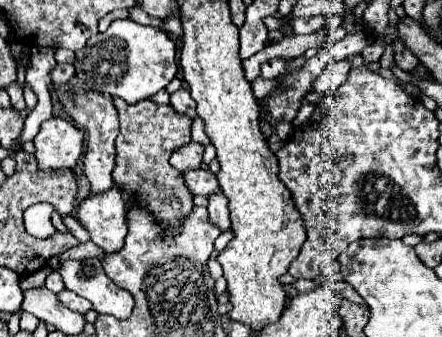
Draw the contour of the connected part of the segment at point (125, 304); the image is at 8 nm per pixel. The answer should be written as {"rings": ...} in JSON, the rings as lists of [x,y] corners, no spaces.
{"rings":[[[87,258],[87,260],[81,260],[81,262],[69,260],[69,262],[65,262],[65,264],[59,266],[59,272],[61,272],[61,276],[63,276],[65,288],[69,288],[69,290],[73,290],[75,294],[87,298],[99,314],[111,314],[111,316],[115,316],[115,318],[119,318],[119,320],[127,320],[127,318],[131,316],[133,306],[135,306],[133,296],[131,296],[127,290],[119,288],[119,286],[105,274],[105,270],[103,270],[103,266],[101,266],[99,260],[95,260],[95,258]]]}

